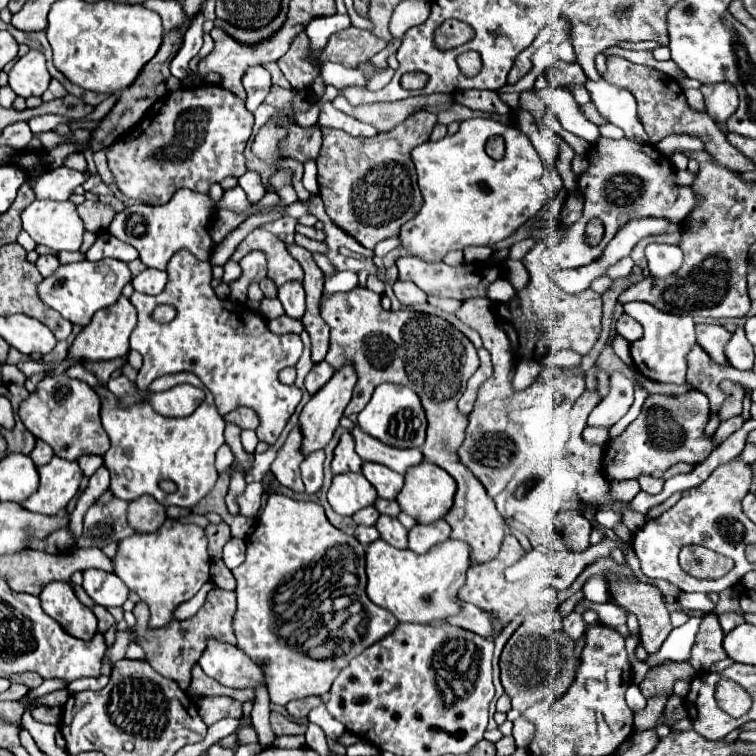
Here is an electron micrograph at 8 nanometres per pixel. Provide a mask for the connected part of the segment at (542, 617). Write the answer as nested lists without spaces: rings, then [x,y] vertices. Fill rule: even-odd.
[[[558,612],[528,614],[506,642],[500,656],[502,686],[512,698],[512,708],[524,712],[546,696],[564,694],[574,682],[576,664],[574,642],[562,632],[562,616]]]

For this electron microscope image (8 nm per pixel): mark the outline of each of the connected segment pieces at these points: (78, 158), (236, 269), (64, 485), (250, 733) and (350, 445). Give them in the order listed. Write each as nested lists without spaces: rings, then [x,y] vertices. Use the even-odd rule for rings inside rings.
[[[70,154],[70,156],[66,158],[66,166],[68,166],[68,168],[74,168],[74,170],[78,170],[78,172],[86,172],[86,170],[88,170],[88,164],[86,164],[86,160],[84,160],[82,154]]]
[[[230,260],[230,262],[226,262],[226,266],[224,266],[224,278],[222,278],[222,282],[230,284],[230,282],[238,280],[238,278],[240,278],[240,274],[242,274],[242,270],[240,270],[240,264]]]
[[[54,456],[52,462],[38,468],[40,486],[38,490],[22,504],[22,508],[46,516],[54,516],[66,508],[66,504],[76,496],[82,470],[78,462],[70,462]]]
[[[250,726],[240,728],[236,734],[238,734],[238,744],[254,744],[254,742],[258,742],[258,736],[256,736],[254,728],[250,728]]]
[[[344,432],[336,450],[334,450],[334,460],[332,460],[332,472],[334,474],[344,474],[344,472],[360,472],[364,460],[356,454],[354,450],[354,438],[350,432]]]

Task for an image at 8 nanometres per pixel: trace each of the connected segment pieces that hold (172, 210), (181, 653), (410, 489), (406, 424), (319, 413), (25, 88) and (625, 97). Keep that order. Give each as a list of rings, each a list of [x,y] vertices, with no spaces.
[[[240,186],[226,190],[222,200],[218,204],[212,204],[212,200],[206,194],[190,192],[190,190],[178,190],[168,204],[162,206],[128,206],[122,212],[116,214],[116,218],[110,224],[110,232],[120,238],[122,242],[134,246],[140,254],[140,260],[146,268],[156,268],[156,270],[166,270],[168,260],[172,258],[174,252],[186,248],[190,250],[198,260],[208,260],[210,258],[210,242],[208,242],[208,224],[212,222],[212,216],[220,210],[232,210],[232,212],[246,212],[250,210],[252,204],[248,202],[244,190]]]
[[[214,588],[212,592],[208,592],[206,604],[198,610],[196,616],[192,616],[188,620],[182,620],[182,622],[174,620],[168,626],[164,626],[164,628],[148,628],[148,606],[144,602],[138,602],[134,606],[136,624],[132,628],[126,628],[124,632],[116,632],[116,642],[108,650],[110,652],[110,662],[114,664],[114,662],[122,660],[128,644],[130,642],[138,642],[144,648],[150,666],[158,674],[174,680],[184,692],[188,693],[190,670],[198,662],[202,652],[206,650],[208,638],[218,638],[220,642],[228,642],[232,646],[236,646],[236,636],[234,636],[234,628],[232,628],[234,610],[236,610],[236,594],[220,590],[220,588]]]
[[[422,460],[420,464],[412,466],[406,472],[406,476],[404,476],[404,488],[402,488],[402,492],[398,494],[396,500],[398,500],[400,508],[402,508],[402,512],[410,514],[420,524],[430,524],[430,522],[436,522],[436,520],[440,520],[440,518],[446,516],[446,512],[452,506],[454,494],[456,494],[456,482],[454,482],[454,478],[444,468],[440,468],[438,464]]]
[[[380,384],[372,400],[358,414],[358,426],[380,442],[396,448],[420,448],[426,442],[426,412],[414,390],[398,384]]]
[[[346,364],[346,366],[344,366],[342,370],[338,370],[338,372],[328,380],[328,384],[326,384],[320,392],[316,392],[316,394],[310,398],[310,402],[302,408],[302,412],[300,412],[300,432],[302,432],[302,436],[304,436],[304,440],[302,440],[302,454],[304,454],[304,456],[312,454],[314,450],[326,448],[326,444],[332,440],[334,430],[338,428],[340,418],[344,416],[344,408],[348,406],[348,402],[350,402],[350,398],[352,398],[354,386],[356,386],[356,372],[354,372],[352,366]]]
[[[30,50],[26,56],[22,56],[12,66],[8,76],[10,76],[10,88],[22,98],[42,96],[50,84],[44,54],[38,50]]]
[[[588,80],[586,88],[596,104],[598,112],[614,126],[620,126],[626,132],[626,138],[634,142],[650,142],[642,124],[636,118],[636,100],[626,88],[618,88],[616,84],[604,80]]]

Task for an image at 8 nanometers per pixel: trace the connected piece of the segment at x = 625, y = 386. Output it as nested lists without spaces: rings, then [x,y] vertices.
[[[612,372],[610,392],[588,416],[588,426],[600,426],[600,428],[614,426],[628,412],[632,402],[634,402],[634,380],[620,372]]]

